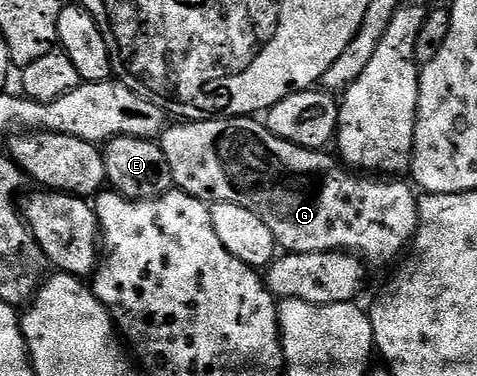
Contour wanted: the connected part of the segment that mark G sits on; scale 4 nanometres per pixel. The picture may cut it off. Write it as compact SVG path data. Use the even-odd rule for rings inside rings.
M218 117L211 121L182 120L180 123L173 124L170 124L162 132L159 144L163 155L167 155L168 165L171 166L174 186L180 192L206 203L235 203L239 207L247 207L247 211L255 211L255 215L259 215L259 219L263 219L263 223L267 223L271 235L275 235L278 246L285 253L335 253L344 251L349 255L360 255L364 264L372 267L372 265L389 265L397 256L400 258L410 248L413 236L417 233L417 202L419 197L408 184L405 186L401 179L382 179L377 175L362 175L360 172L339 163L336 156L333 156L334 158L328 157L328 152L304 149L295 143L287 143L283 139L279 139L279 135L275 135L265 124L253 117Z

